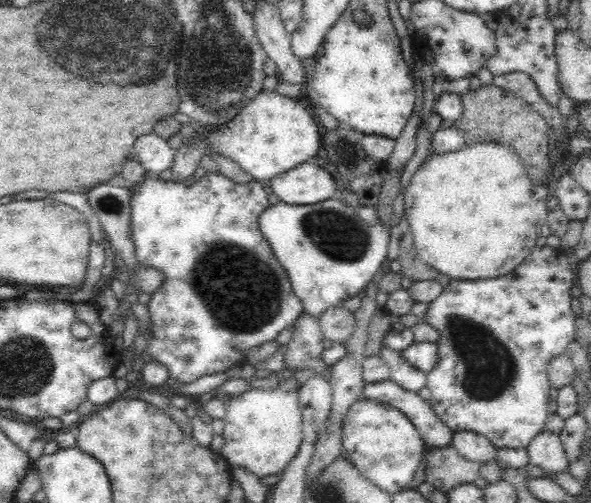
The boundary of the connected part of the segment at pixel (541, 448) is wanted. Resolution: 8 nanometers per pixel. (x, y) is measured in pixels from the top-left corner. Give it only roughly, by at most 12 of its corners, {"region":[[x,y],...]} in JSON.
{"region":[[540,432],[525,449],[528,462],[547,472],[568,467],[556,433]]}

